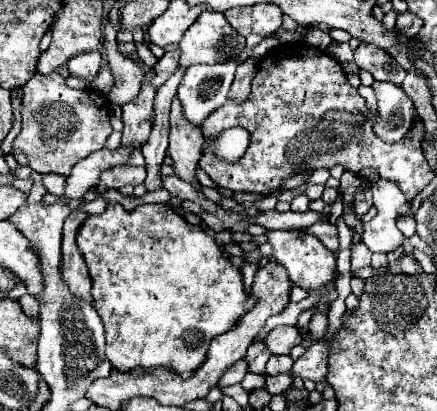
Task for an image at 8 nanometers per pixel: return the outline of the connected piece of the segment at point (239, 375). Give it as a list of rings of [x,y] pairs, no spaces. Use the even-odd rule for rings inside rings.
[[[241,359],[235,365],[231,365],[231,369],[227,369],[227,373],[223,373],[223,377],[219,379],[219,387],[225,389],[225,387],[241,383],[241,379],[245,377],[245,373],[247,373],[247,361]]]

